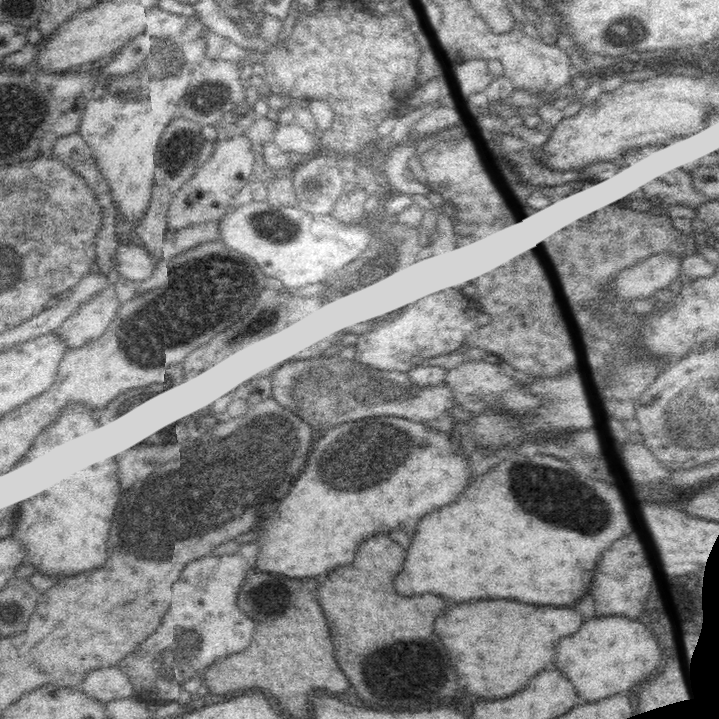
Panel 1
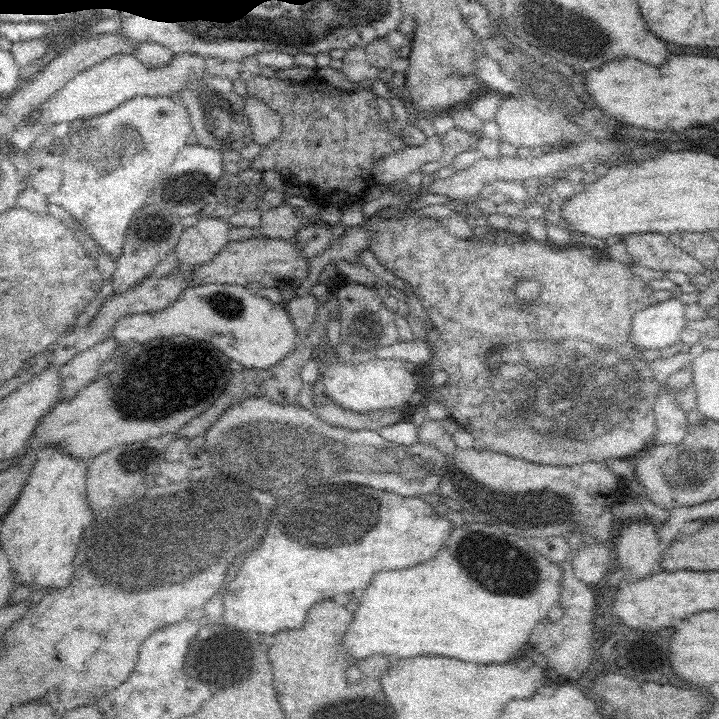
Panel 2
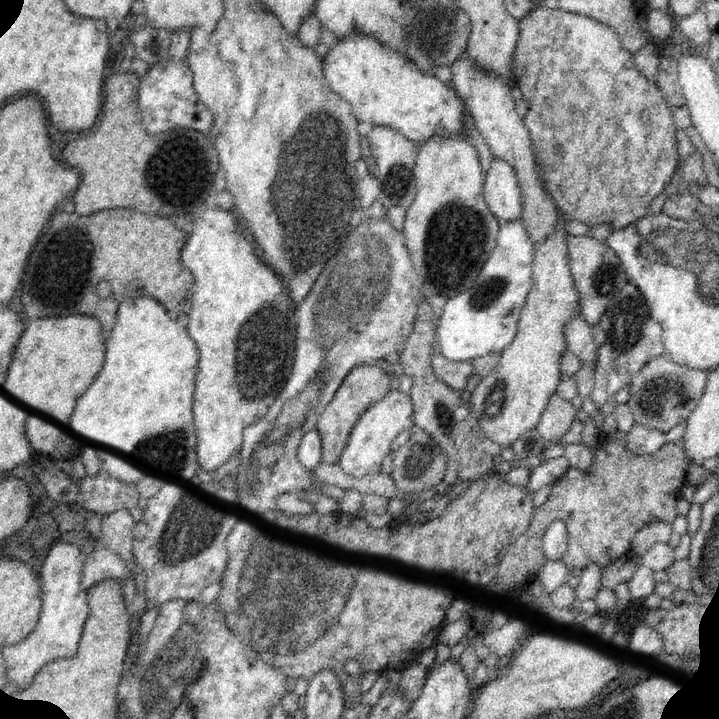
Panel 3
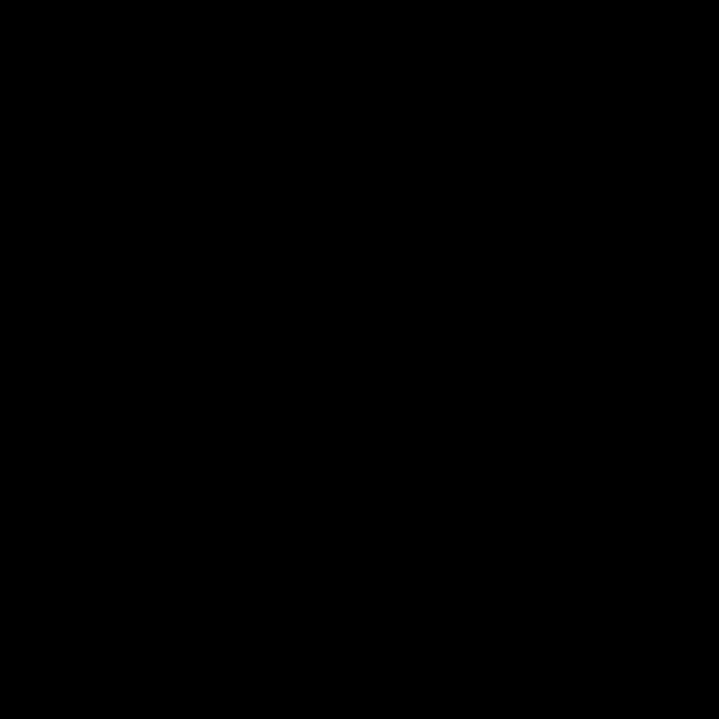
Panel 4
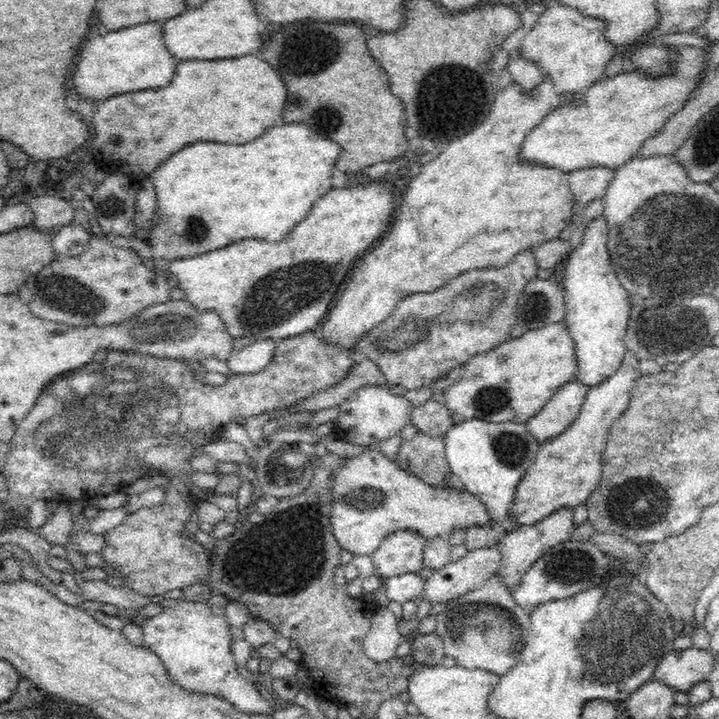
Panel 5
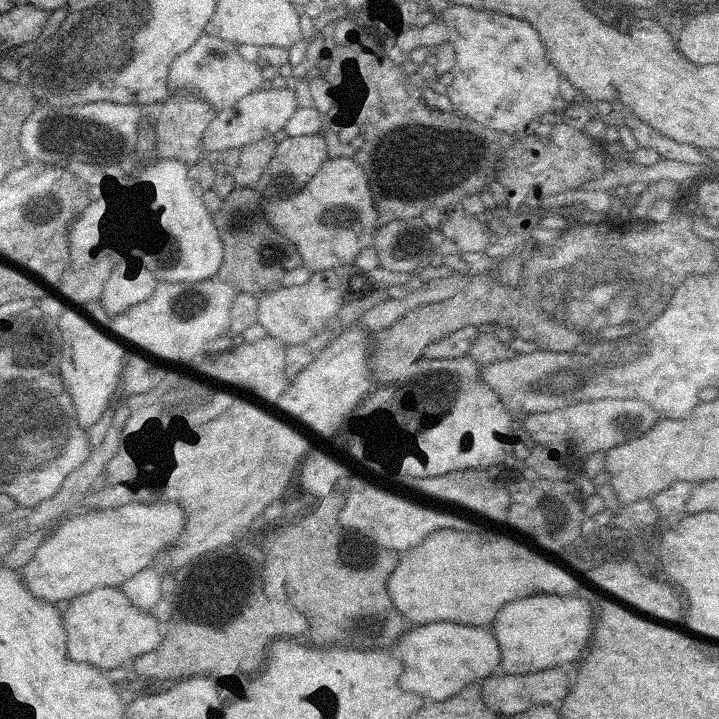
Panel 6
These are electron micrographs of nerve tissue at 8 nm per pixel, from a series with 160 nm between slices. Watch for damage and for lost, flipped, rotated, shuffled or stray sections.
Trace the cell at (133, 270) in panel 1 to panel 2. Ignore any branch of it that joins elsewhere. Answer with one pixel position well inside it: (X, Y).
(255, 334)

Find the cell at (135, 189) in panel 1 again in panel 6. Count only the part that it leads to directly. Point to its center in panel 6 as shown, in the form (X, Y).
(122, 51)

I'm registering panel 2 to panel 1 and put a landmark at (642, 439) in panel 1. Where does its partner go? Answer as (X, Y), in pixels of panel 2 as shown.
(627, 487)

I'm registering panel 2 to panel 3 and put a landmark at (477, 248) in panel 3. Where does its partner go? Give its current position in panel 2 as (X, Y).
(172, 355)

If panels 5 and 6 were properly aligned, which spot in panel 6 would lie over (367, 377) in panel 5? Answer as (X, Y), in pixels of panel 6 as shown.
(304, 343)

